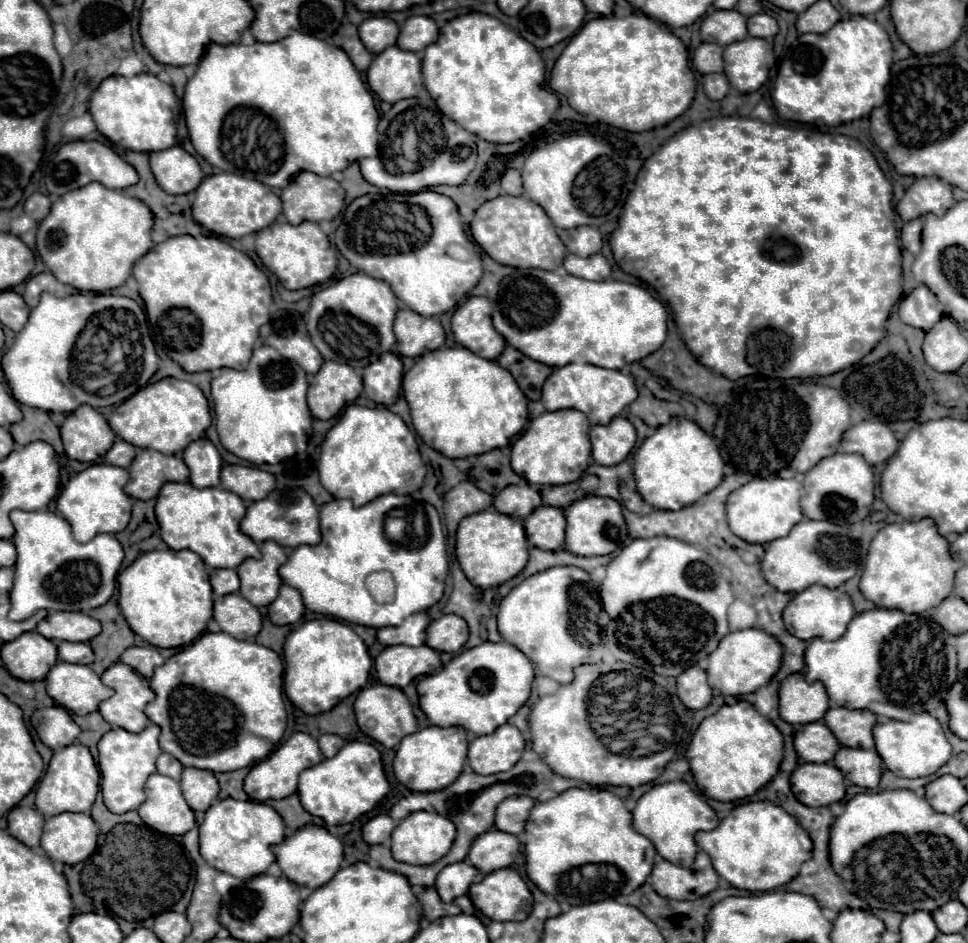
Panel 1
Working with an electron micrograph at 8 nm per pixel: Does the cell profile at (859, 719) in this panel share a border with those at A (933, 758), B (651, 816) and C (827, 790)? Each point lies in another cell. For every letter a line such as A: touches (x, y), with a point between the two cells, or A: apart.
A: touches (873, 736)
B: apart
C: apart

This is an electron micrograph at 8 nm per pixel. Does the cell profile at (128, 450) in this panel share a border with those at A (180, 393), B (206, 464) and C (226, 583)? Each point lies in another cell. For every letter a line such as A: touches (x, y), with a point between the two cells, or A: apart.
A: touches (128, 442)
B: apart
C: apart

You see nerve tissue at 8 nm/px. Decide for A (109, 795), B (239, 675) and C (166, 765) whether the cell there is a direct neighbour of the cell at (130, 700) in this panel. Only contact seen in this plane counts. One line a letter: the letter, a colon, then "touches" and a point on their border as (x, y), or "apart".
A: touches (130, 731)
B: touches (150, 702)
C: apart

